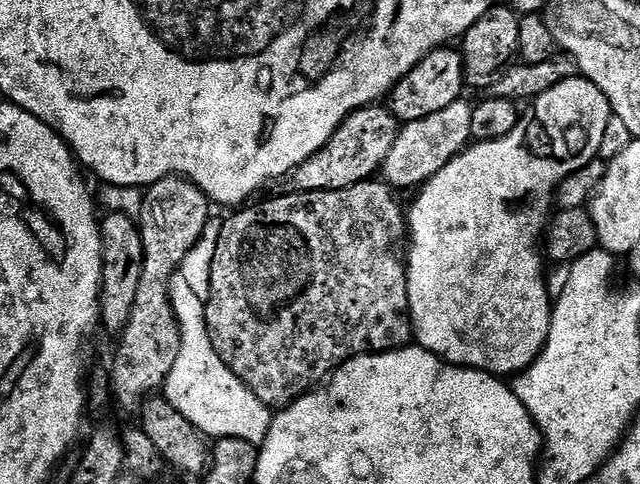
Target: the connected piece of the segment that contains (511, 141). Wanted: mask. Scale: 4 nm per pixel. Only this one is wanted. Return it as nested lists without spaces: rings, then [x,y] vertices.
[[[574,76],[561,80],[549,92],[545,92],[540,98],[534,99],[535,118],[539,121],[539,126],[543,129],[543,134],[547,137],[547,142],[551,145],[551,154],[531,154],[527,147],[526,125],[520,124],[513,128],[507,136],[501,136],[501,140],[496,142],[476,141],[468,145],[463,153],[458,154],[441,172],[437,172],[429,181],[424,182],[418,191],[419,199],[412,206],[409,206],[409,242],[411,238],[411,251],[405,254],[405,265],[407,267],[407,291],[409,292],[409,308],[411,309],[411,328],[413,338],[423,349],[436,354],[442,361],[453,366],[467,366],[471,370],[484,370],[487,374],[496,376],[518,376],[523,371],[528,370],[537,360],[537,356],[542,352],[543,346],[547,343],[549,328],[551,327],[551,312],[553,309],[553,299],[547,290],[547,279],[545,269],[543,270],[544,255],[541,253],[541,239],[549,225],[553,209],[557,202],[557,188],[566,178],[585,168],[591,161],[599,158],[601,140],[605,140],[605,128],[611,123],[613,117],[611,105],[606,96],[588,78]]]

